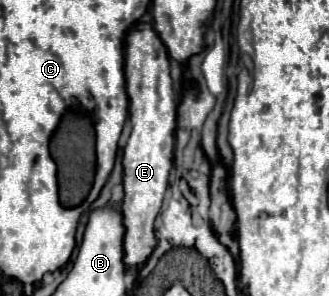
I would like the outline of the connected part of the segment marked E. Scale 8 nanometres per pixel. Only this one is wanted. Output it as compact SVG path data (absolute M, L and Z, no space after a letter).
M137 24L127 36L125 50L125 80L129 96L129 120L133 124L133 130L123 150L125 196L119 208L125 224L123 262L131 270L143 268L157 246L155 218L161 212L163 196L169 186L169 172L173 168L175 100L167 62L167 50L155 30L149 24Z

